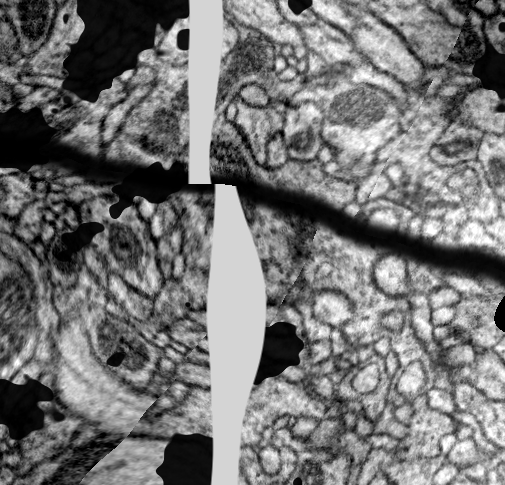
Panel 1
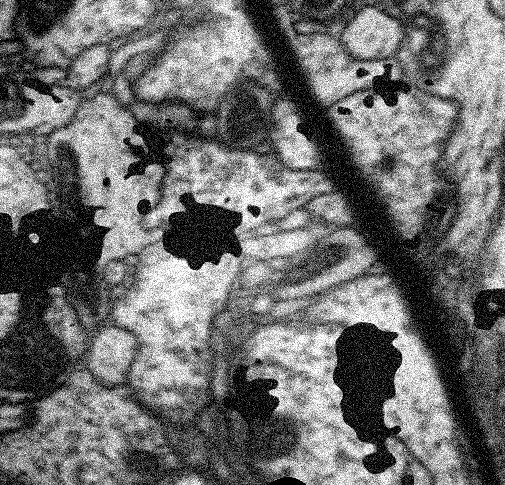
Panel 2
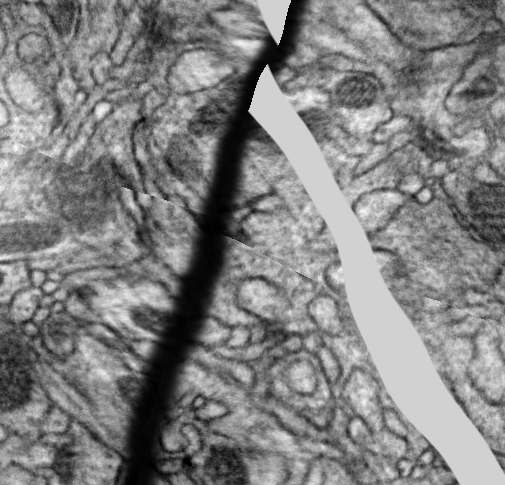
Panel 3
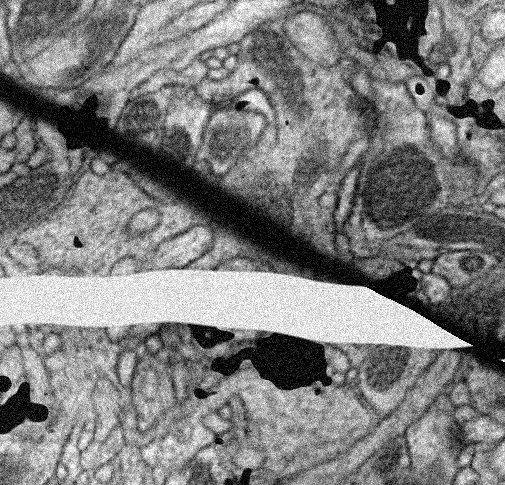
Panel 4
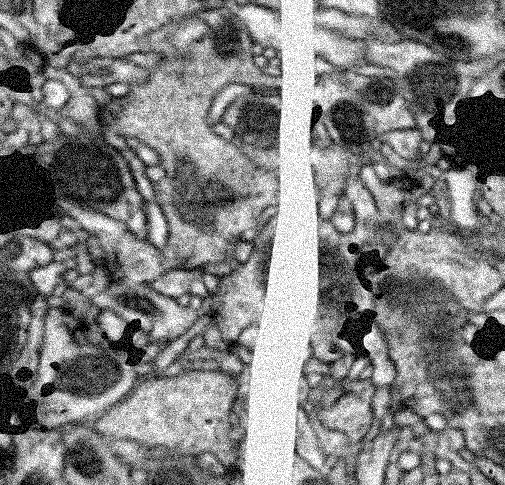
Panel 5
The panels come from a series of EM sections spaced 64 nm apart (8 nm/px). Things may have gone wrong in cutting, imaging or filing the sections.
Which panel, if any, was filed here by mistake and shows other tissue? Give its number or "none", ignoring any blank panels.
2

